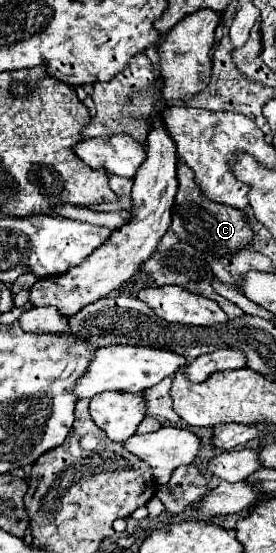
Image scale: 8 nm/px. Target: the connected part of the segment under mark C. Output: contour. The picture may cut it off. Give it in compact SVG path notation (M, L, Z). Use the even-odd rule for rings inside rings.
M183 160L177 164L177 178L179 178L179 190L173 204L173 224L171 230L179 236L183 244L189 244L197 250L197 254L213 256L213 258L229 258L241 248L249 246L253 240L253 230L245 218L245 212L217 204L201 194L197 184L193 182L193 172L185 166Z

